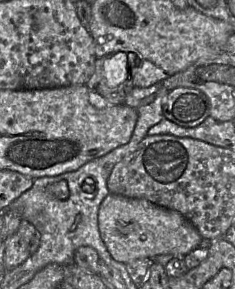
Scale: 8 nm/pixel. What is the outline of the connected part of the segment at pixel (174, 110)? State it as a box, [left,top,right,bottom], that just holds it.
[163,88,210,128]

